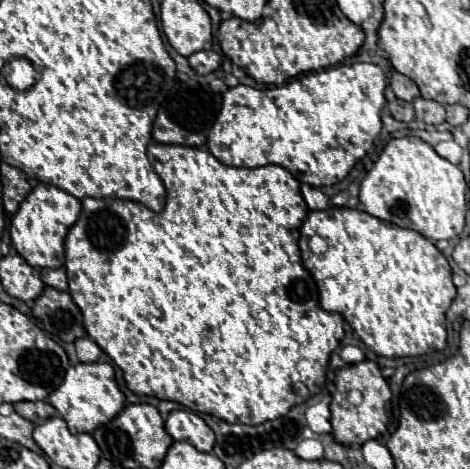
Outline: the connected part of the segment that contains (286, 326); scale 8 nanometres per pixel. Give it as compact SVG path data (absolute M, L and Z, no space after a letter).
M151 141L147 147L147 157L167 189L167 203L161 213L153 213L145 205L133 201L87 197L77 223L65 237L65 271L69 277L69 293L83 313L83 325L89 339L93 339L115 361L115 365L125 373L123 377L127 387L137 395L177 401L197 413L215 413L227 423L261 425L285 415L293 405L305 401L305 397L297 393L297 383L305 385L309 395L317 395L323 389L329 357L345 335L343 317L339 313L327 313L319 307L319 289L301 259L299 229L309 209L301 195L299 181L281 165L265 165L257 169L229 167L217 161L209 151L185 145L163 145Z

